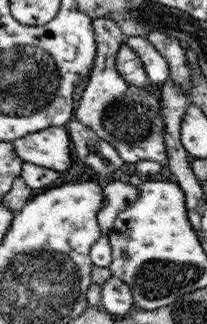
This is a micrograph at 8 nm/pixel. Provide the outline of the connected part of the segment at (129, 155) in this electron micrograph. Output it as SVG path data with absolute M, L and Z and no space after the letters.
M112 17L93 18L93 29L97 41L96 62L78 102L78 112L74 112L74 118L91 128L103 141L109 142L124 162L155 160L163 166L167 165L168 155L163 139L165 128L159 116L157 90L153 86L141 88L128 84L120 76L115 60L125 36Z

